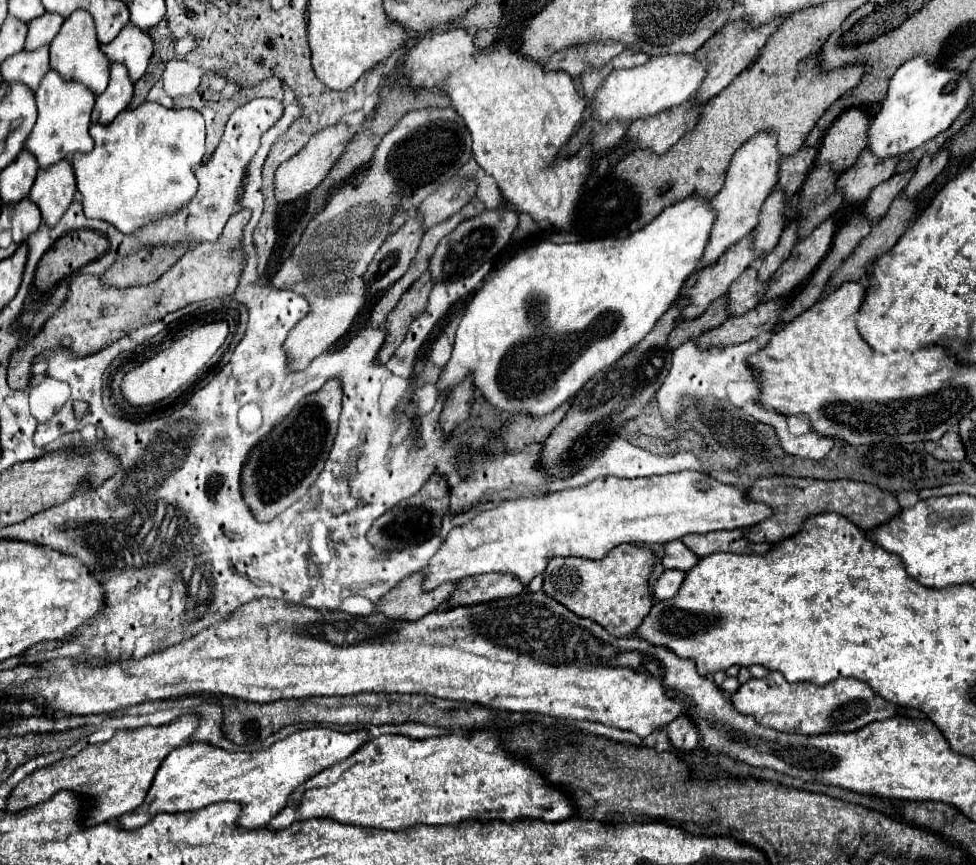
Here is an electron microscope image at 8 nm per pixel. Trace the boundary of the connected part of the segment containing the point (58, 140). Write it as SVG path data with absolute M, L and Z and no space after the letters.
M49 71L39 89L35 91L35 101L39 109L37 123L31 131L31 135L25 141L27 151L31 151L39 167L49 167L53 163L59 163L61 159L69 159L77 151L91 151L93 149L93 139L89 135L89 123L91 123L91 111L95 103L95 95L89 87L75 79L63 79L57 71Z

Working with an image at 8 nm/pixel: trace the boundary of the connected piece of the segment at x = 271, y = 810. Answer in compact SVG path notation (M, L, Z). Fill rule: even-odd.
M311 727L277 741L265 751L231 753L207 743L191 743L173 749L155 773L155 779L147 791L143 805L135 811L117 817L121 829L135 829L145 825L153 815L163 811L197 811L211 803L233 801L241 805L239 825L243 829L259 829L269 823L295 787L331 767L349 755L353 755L367 741L365 731L339 733L325 727Z

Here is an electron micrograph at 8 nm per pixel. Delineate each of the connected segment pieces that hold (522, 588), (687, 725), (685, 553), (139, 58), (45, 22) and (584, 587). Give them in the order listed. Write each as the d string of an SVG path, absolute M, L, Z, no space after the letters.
M487 573L487 575L475 575L457 581L457 587L453 595L449 595L445 609L453 607L469 607L475 603L489 603L495 599L507 599L515 597L527 591L527 585L523 585L515 575L511 573Z
M677 717L677 721L671 721L667 725L667 735L669 735L669 741L671 745L677 749L677 751L693 751L697 745L699 745L699 735L695 731L695 725L685 717Z
M679 539L665 543L665 555L661 559L665 569L681 569L681 571L689 571L699 559L693 555L693 551L689 551Z
M127 23L111 43L101 45L101 51L111 63L123 63L129 69L129 77L137 81L145 73L153 55L153 39L147 31Z
M45 13L45 15L29 21L29 35L25 41L25 49L35 51L37 47L51 43L53 37L59 33L63 21L65 19L57 13Z
M619 545L613 547L603 559L577 559L561 557L551 559L543 577L543 591L563 603L569 611L581 617L589 617L605 627L615 637L633 635L641 619L651 611L653 599L649 591L649 573L655 555L645 547Z

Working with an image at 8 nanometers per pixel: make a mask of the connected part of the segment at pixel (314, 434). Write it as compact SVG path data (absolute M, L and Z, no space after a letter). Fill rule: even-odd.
M331 379L323 385L321 391L305 397L291 415L273 429L269 437L265 437L249 455L249 461L243 467L241 485L243 497L249 501L255 519L269 521L291 507L297 499L301 499L313 481L323 471L323 465L329 457L333 439L337 435L341 413L341 383L339 379Z

